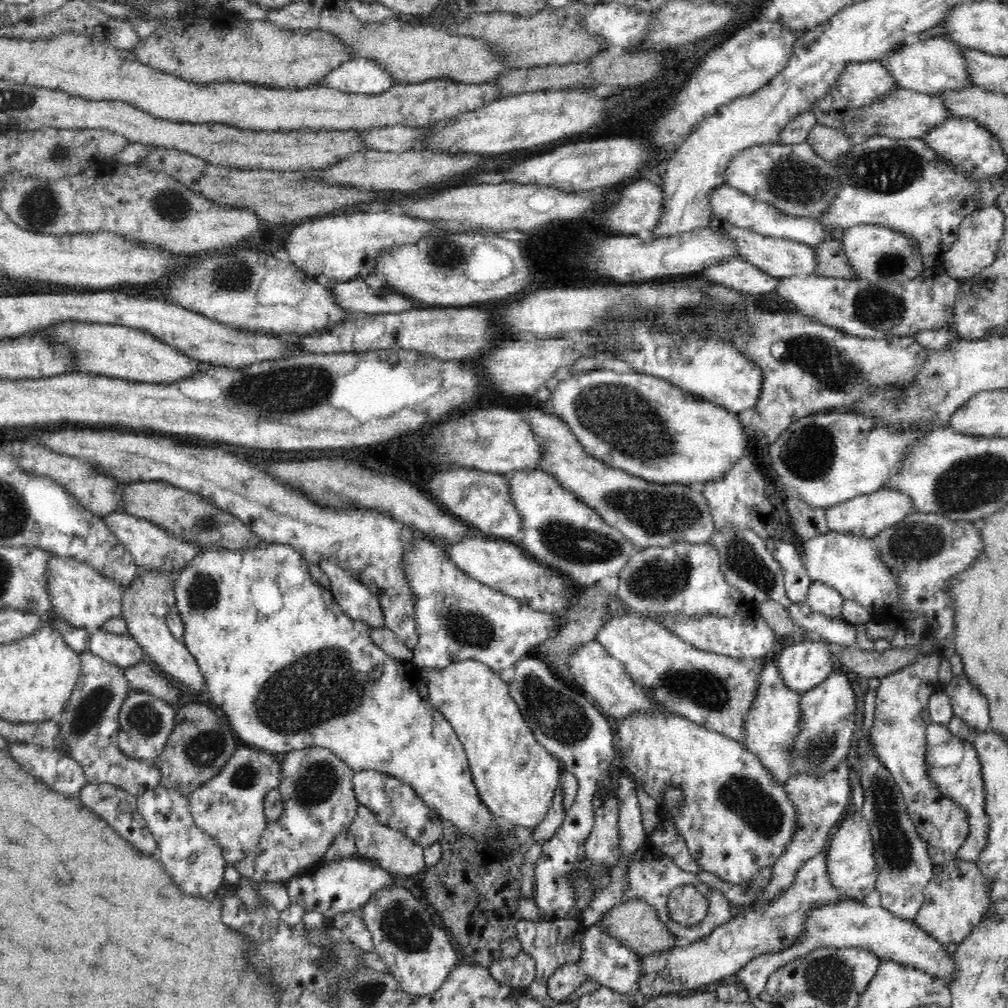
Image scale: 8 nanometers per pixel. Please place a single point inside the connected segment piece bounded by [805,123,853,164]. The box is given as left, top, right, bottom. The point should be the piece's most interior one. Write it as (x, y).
(827, 143)

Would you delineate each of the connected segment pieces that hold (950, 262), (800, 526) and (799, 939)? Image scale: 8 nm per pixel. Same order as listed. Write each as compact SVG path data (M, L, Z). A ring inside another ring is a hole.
M994 204L969 212L958 228L956 242L946 252L943 269L952 280L968 280L994 262L1003 235L1003 212Z
M786 499L786 510L792 520L794 534L802 540L822 536L829 532L827 529L824 508L810 508L799 500Z
M842 899L835 903L814 903L809 906L806 914L803 915L799 935L788 946L759 954L740 970L736 977L748 989L749 998L756 998L765 990L770 974L790 962L808 956L814 950L830 947L870 950L880 959L921 967L945 980L949 977L953 965L953 957L947 954L946 949L942 949L911 921L897 918L881 907L874 908L874 906Z

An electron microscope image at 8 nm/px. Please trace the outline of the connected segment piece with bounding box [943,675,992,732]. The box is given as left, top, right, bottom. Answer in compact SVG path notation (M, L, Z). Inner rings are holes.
M963 675L953 676L953 680L943 686L948 695L956 718L975 732L988 732L992 718L988 714L986 700L978 690L970 688Z

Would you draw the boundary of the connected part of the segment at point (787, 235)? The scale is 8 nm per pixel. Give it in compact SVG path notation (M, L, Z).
M725 182L710 191L709 205L711 206L711 213L714 217L747 229L752 229L763 235L801 242L811 247L824 241L821 226L815 224L812 218L798 218L784 214L781 210L774 208L774 206L754 200L741 190L735 189Z

